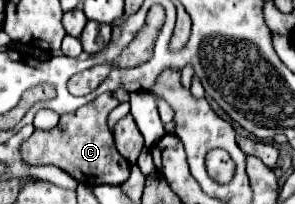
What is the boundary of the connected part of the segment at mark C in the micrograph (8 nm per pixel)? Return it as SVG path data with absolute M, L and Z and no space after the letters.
M101 94L91 104L63 114L53 130L35 130L19 148L21 158L29 166L53 164L71 174L81 184L123 184L127 178L127 160L117 152L113 134L107 128L107 114L119 104L113 94Z

